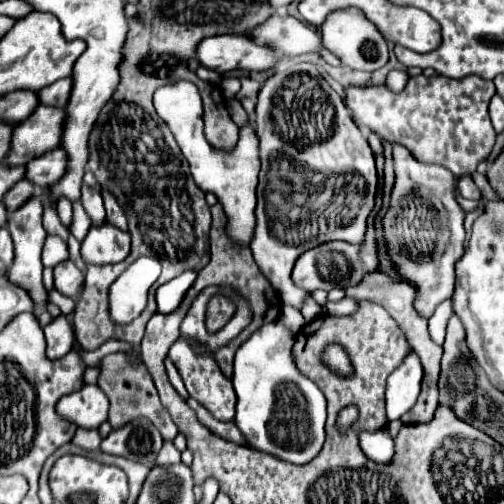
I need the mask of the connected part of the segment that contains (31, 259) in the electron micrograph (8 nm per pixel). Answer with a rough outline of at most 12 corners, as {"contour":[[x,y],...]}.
{"contour":[[42,202],[10,212],[14,264],[8,278],[26,286],[38,318],[46,310],[40,252]]}

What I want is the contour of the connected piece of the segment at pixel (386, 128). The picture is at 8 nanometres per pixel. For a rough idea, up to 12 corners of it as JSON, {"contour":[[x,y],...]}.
{"contour":[[492,80],[348,86],[360,128],[456,178],[492,152]]}

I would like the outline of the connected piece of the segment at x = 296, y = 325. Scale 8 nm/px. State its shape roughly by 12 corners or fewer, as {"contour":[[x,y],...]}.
{"contour":[[294,306],[282,308],[282,322],[298,332],[306,324]]}

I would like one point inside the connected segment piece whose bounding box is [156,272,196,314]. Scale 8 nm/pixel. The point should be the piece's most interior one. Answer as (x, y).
(169, 295)

